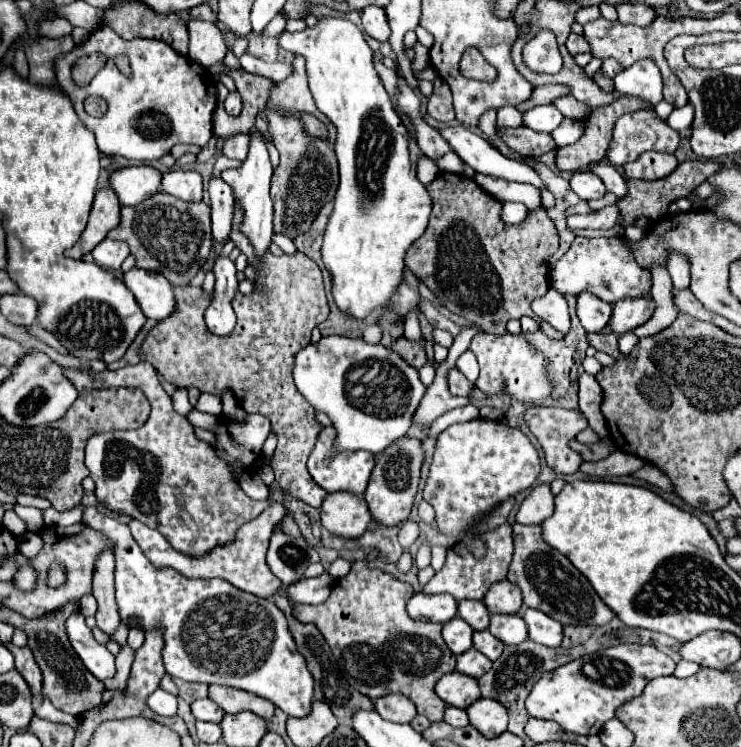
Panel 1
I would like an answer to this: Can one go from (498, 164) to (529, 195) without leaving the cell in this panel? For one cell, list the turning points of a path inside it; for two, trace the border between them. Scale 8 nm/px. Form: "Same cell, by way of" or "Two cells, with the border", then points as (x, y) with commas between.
Two cells, with the border (476, 173), (486, 174), (489, 176), (496, 176), (498, 179), (510, 180), (513, 182), (529, 183), (533, 186), (536, 186), (539, 189)

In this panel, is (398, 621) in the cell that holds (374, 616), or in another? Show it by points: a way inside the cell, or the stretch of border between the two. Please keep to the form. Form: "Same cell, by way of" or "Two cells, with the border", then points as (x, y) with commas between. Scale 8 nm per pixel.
Same cell, by way of (398, 625)

